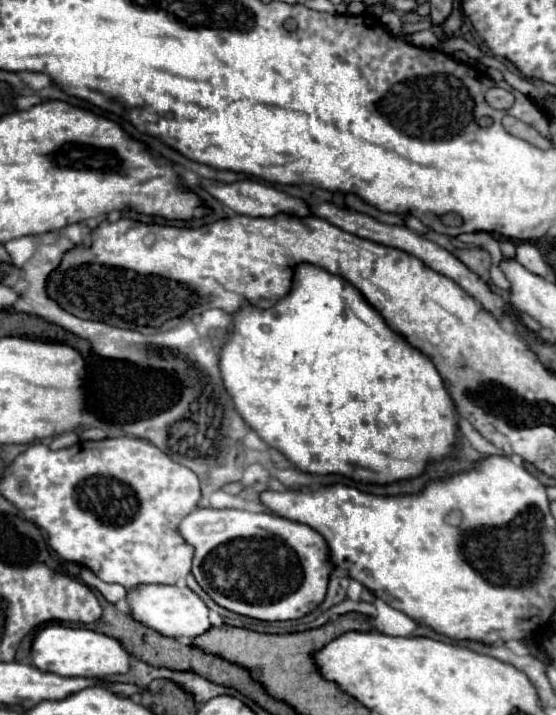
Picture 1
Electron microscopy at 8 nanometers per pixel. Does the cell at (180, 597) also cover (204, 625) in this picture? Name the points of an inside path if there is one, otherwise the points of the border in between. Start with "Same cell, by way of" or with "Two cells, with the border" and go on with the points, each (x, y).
Same cell, by way of (187, 615)

